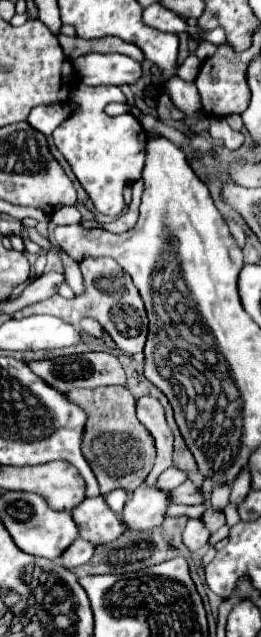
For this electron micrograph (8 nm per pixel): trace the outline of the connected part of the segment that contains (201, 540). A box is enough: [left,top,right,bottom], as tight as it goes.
[183,519,209,553]

